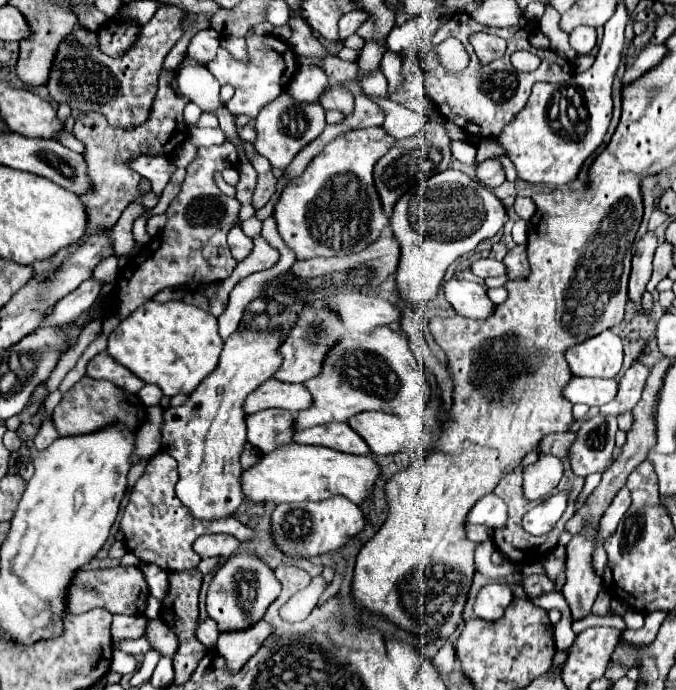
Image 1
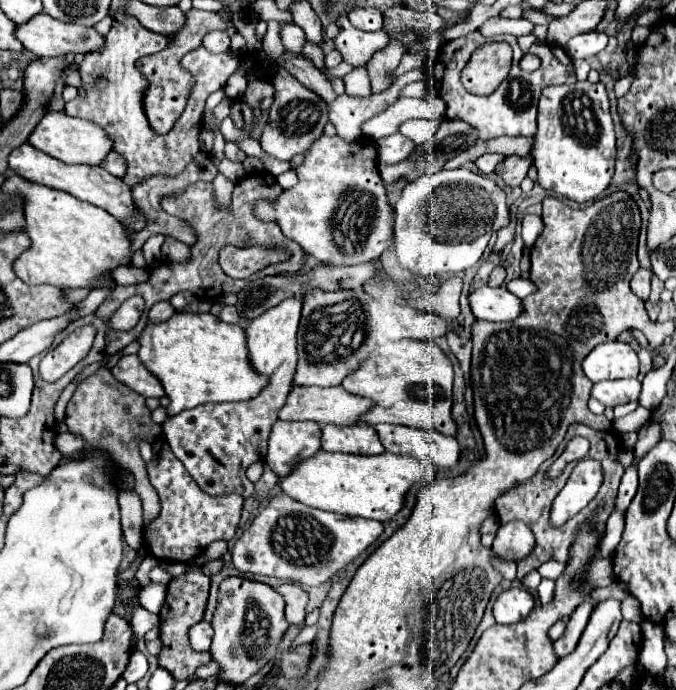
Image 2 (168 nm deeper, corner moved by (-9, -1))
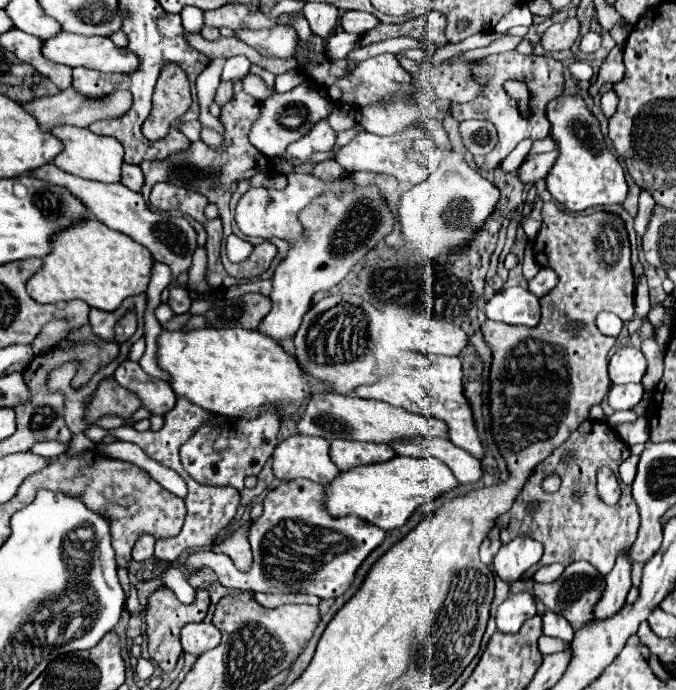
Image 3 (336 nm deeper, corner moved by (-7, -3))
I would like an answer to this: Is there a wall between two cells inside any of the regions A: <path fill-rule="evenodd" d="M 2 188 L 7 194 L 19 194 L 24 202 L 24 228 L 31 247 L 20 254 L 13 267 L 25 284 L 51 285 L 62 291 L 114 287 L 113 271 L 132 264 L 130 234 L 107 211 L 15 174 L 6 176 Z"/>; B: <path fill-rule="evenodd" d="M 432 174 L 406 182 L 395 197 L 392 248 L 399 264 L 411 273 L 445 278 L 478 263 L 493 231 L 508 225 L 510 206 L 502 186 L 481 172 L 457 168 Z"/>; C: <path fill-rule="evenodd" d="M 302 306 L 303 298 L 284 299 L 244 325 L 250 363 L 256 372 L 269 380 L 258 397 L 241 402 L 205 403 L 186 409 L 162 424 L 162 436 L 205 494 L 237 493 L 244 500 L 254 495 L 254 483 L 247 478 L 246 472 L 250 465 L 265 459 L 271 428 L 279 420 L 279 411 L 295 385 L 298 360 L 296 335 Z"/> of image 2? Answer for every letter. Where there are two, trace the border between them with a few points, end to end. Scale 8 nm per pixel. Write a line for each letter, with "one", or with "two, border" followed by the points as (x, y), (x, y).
A: one
B: one
C: one

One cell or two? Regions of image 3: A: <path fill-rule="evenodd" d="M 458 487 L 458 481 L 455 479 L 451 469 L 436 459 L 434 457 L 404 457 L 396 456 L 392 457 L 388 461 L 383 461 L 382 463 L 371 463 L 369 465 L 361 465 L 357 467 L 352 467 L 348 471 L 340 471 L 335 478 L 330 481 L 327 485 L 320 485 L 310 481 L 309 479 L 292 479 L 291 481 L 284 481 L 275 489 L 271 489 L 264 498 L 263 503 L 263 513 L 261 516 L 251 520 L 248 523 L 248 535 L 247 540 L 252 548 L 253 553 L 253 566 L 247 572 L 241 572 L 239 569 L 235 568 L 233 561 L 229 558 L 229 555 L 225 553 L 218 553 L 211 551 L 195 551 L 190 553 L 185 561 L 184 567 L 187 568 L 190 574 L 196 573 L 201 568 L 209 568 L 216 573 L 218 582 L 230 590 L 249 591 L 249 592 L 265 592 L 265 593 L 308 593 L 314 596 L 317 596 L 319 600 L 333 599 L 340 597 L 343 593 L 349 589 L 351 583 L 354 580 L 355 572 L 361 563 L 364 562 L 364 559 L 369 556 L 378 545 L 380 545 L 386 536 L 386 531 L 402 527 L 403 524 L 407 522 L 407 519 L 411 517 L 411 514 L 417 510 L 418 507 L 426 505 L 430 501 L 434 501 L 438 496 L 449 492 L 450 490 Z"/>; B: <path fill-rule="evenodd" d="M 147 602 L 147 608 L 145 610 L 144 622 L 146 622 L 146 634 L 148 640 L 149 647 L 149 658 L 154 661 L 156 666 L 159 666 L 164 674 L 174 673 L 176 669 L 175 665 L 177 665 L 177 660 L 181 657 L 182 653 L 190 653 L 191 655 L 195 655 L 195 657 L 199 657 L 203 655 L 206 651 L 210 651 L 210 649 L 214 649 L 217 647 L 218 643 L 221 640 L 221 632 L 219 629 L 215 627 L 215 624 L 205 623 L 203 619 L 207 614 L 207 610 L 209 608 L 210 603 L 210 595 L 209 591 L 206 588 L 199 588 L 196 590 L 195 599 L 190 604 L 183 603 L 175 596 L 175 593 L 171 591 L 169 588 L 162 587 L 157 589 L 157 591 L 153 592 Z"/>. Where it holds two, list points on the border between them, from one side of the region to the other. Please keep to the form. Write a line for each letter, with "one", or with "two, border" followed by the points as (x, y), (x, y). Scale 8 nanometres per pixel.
A: two, border (324, 486), (321, 505), (330, 515), (335, 517), (358, 516), (375, 524), (385, 532)
B: two, border (203, 621), (188, 622), (179, 631), (179, 640), (184, 652)

